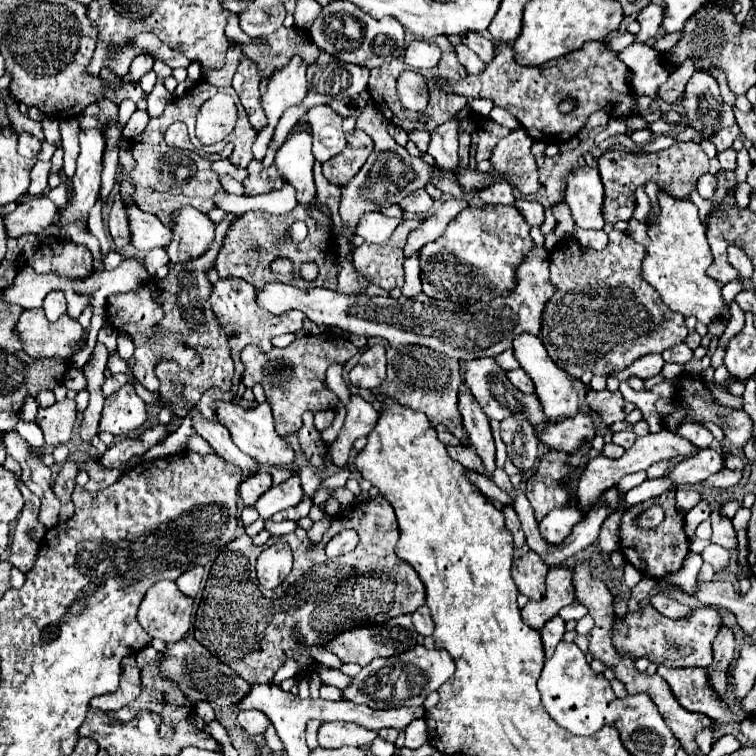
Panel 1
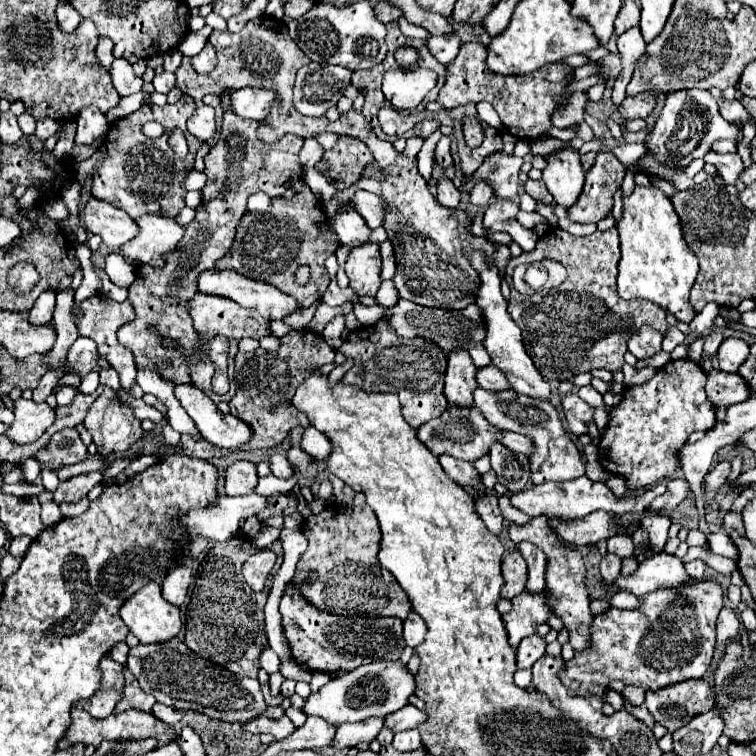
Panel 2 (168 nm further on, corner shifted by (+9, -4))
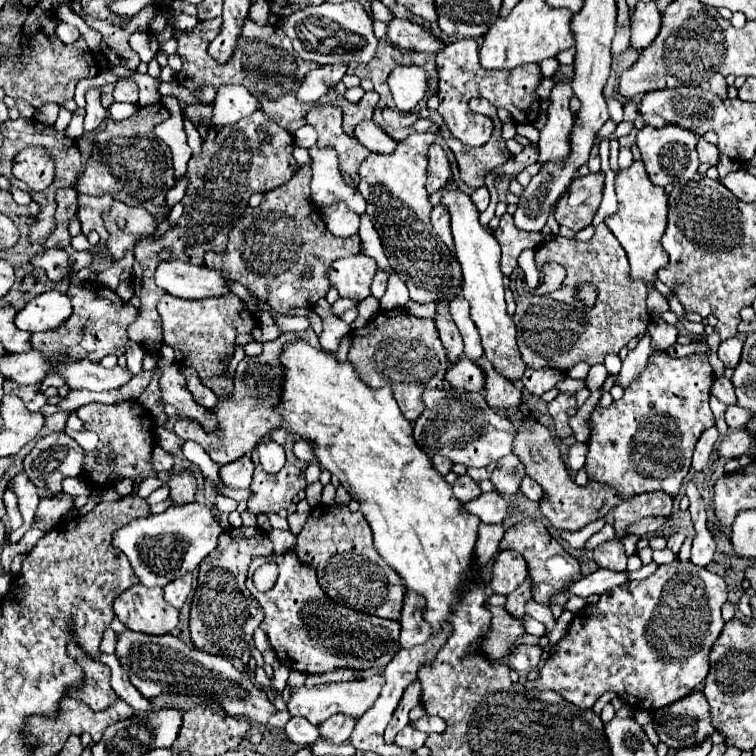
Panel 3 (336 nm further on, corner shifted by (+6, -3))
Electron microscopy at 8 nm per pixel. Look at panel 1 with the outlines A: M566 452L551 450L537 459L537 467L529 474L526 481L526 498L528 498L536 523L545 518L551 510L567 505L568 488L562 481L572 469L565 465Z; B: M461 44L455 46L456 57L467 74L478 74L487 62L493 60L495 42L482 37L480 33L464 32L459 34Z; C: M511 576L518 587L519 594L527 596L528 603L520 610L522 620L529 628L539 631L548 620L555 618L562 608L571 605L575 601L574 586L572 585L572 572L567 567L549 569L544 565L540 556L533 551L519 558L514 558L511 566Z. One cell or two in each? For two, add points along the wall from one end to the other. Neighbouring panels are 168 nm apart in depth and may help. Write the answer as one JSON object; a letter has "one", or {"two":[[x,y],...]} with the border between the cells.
{"A":"one","B":{"two":[[462,43],[467,45],[485,63]]},"C":{"two":[[549,569],[545,576],[543,596],[537,600],[529,600]]}}

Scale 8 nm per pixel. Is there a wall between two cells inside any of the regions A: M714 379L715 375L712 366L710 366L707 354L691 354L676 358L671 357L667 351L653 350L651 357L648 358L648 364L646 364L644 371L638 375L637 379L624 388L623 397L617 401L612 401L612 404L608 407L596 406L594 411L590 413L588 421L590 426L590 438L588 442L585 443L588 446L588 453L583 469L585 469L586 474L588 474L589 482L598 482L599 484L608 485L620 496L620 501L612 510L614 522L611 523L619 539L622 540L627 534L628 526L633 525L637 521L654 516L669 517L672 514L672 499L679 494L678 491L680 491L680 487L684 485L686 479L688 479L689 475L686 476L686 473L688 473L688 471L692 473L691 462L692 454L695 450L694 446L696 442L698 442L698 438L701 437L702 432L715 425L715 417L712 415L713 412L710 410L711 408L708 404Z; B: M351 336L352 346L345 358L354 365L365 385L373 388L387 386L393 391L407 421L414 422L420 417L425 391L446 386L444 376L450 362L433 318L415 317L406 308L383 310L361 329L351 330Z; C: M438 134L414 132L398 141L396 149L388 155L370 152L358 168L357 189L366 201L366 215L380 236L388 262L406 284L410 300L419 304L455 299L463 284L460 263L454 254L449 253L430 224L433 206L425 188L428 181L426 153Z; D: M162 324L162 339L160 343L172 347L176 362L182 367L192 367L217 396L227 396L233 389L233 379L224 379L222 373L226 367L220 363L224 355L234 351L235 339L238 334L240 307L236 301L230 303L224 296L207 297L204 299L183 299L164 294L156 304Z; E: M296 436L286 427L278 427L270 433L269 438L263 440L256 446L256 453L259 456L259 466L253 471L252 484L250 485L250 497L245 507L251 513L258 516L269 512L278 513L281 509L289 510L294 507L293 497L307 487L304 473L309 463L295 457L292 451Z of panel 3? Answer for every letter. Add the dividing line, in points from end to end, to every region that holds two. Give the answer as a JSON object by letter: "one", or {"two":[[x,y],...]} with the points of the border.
{"A":{"two":[[672,498],[662,490],[653,490],[620,500]]},"B":"one","C":"one","D":"one","E":{"two":[[268,439],[274,440],[283,448],[284,464],[272,473],[259,466]]}}

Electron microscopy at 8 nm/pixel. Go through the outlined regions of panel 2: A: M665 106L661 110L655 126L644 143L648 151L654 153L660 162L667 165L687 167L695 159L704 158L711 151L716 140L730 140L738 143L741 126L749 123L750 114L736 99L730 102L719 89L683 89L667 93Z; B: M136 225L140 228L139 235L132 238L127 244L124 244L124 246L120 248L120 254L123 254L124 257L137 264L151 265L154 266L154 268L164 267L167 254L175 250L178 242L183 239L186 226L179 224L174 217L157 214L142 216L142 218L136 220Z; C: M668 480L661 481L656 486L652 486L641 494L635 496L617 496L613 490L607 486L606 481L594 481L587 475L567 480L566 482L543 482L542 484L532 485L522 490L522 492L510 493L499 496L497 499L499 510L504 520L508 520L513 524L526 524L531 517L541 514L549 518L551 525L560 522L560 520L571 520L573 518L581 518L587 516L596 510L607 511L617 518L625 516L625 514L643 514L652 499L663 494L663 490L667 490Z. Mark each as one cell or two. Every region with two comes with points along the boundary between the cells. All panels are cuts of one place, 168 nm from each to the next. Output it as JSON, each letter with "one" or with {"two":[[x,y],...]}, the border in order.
{"A":{"two":[[711,91],[710,94],[714,98],[719,112],[727,120],[741,125]]},"B":"one","C":{"two":[[509,494],[509,501],[529,518]]}}

